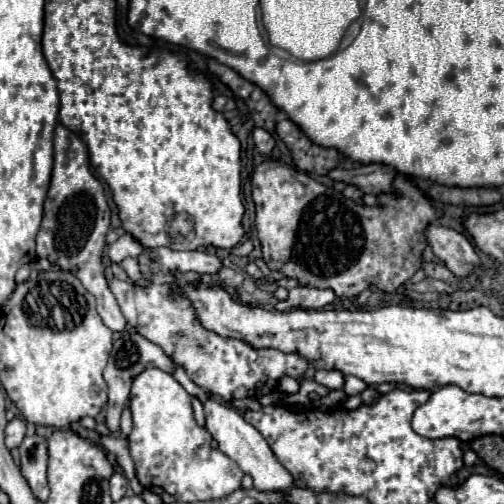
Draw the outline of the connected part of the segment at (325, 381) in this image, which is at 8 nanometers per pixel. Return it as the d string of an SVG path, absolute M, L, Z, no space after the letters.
M317 370L315 372L315 382L327 386L329 390L341 390L343 380L345 380L345 376L341 370Z

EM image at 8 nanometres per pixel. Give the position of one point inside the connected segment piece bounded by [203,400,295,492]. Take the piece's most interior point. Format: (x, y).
(237, 439)

